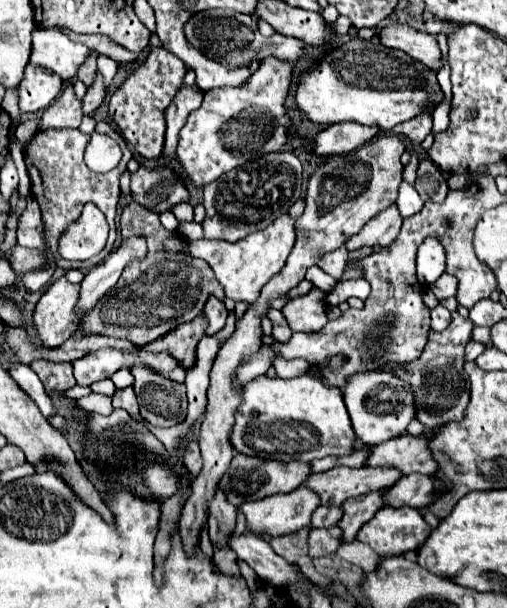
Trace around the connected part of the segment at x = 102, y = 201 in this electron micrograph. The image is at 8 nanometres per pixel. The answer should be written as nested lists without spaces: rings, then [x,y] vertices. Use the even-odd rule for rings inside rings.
[[[105,121],[97,123],[95,127],[97,133],[103,133],[103,135],[109,135],[111,139],[115,139],[121,149],[123,149],[123,157],[119,161],[119,165],[109,171],[109,173],[93,173],[87,169],[85,161],[83,161],[83,153],[85,153],[85,147],[89,143],[89,135],[81,133],[79,129],[69,129],[69,131],[39,131],[35,133],[27,145],[25,145],[25,165],[27,165],[27,171],[29,171],[29,177],[31,177],[31,195],[33,199],[39,203],[41,207],[41,217],[43,217],[43,239],[47,248],[52,252],[55,263],[61,267],[61,269],[81,269],[81,271],[89,271],[93,267],[97,267],[111,251],[113,251],[113,245],[115,245],[115,209],[117,209],[117,201],[119,201],[119,177],[125,173],[127,169],[127,161],[131,159],[131,151],[127,147],[127,141]],[[83,203],[95,203],[107,217],[107,223],[109,223],[109,239],[107,239],[107,245],[99,255],[91,257],[91,259],[85,259],[85,261],[65,261],[63,257],[59,257],[58,240],[61,231],[79,217],[81,213],[81,205]]]

